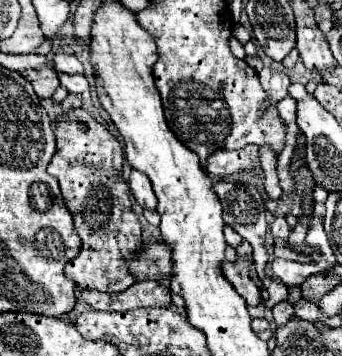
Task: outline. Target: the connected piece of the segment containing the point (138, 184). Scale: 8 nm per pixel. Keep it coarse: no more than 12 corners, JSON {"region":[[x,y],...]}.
{"region":[[133,170],[129,188],[143,210],[155,210],[157,198],[145,174]]}

